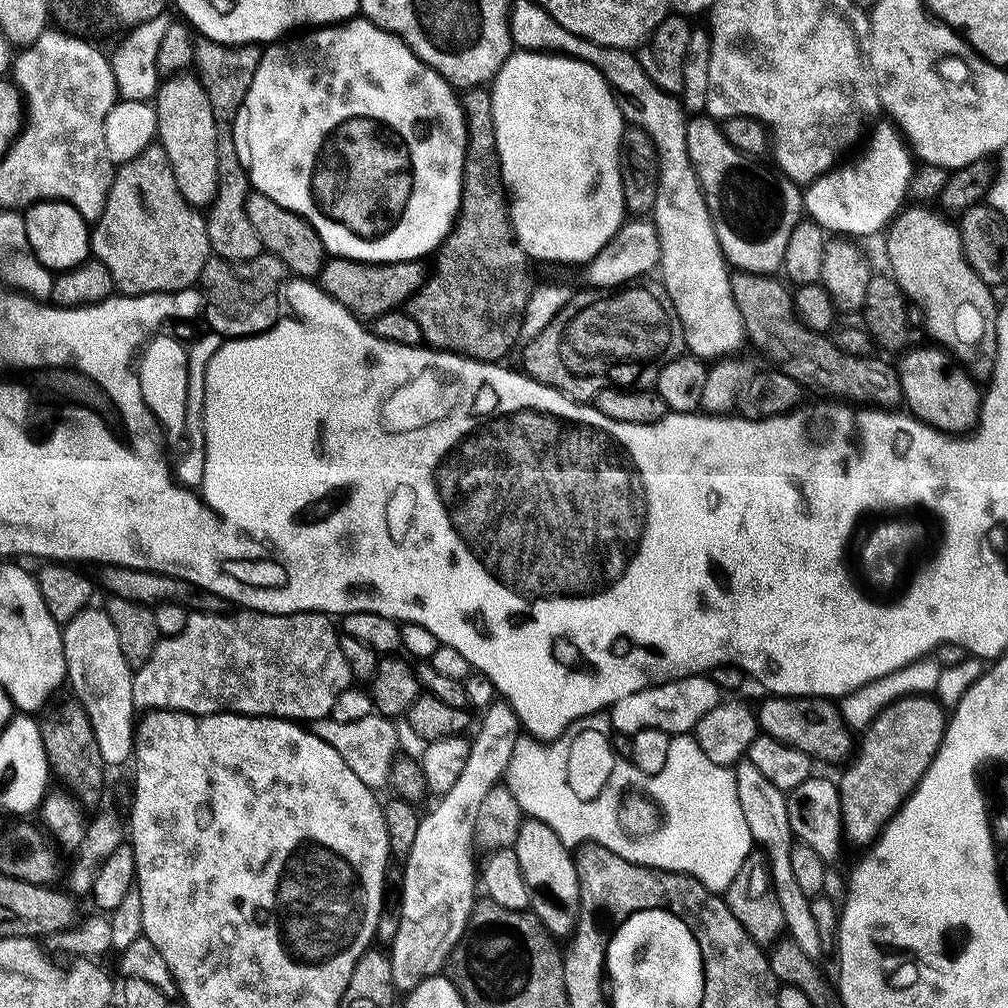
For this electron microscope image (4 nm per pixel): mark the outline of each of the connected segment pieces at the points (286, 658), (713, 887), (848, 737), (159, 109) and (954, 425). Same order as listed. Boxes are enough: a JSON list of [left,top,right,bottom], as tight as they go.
[[132,610,354,722],[506,712,754,893],[757,697,854,764],[154,74,218,210],[899,347,984,436]]

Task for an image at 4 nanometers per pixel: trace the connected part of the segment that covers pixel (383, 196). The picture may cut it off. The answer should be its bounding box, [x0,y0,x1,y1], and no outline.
[242,18,468,264]

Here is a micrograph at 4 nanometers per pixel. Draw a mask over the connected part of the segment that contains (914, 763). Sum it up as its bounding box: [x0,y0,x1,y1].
[838,698,950,850]

